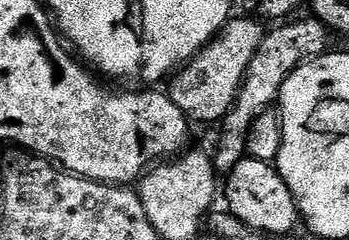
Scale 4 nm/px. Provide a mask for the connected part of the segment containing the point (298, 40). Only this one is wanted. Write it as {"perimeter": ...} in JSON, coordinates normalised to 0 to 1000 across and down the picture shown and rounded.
{"perimeter":[[[894,75],[860,83],[808,96],[802,108],[785,113],[794,117],[785,133],[762,129],[731,242],[719,242],[719,275],[708,275],[708,308],[691,346],[691,371],[668,433],[668,454],[628,517],[633,621],[616,633],[625,721],[653,725],[688,667],[705,663],[708,558],[719,542],[731,492],[742,492],[742,475],[774,463],[802,421],[811,342],[822,342],[822,325],[840,296],[877,267],[883,250],[903,250],[911,233],[926,233],[946,213],[948,138],[943,121]]]}

